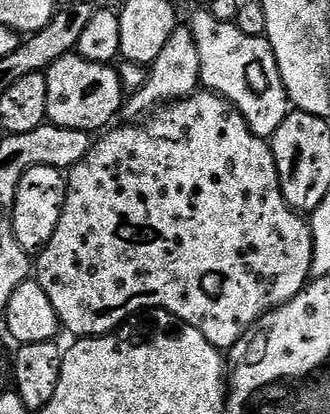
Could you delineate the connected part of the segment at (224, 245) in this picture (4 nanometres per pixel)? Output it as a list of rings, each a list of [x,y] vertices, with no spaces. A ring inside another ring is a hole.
[[[196,92],[174,101],[138,124],[119,125],[108,129],[102,135],[104,138],[100,142],[98,139],[92,145],[91,151],[66,171],[67,195],[61,218],[57,220],[57,230],[53,232],[49,244],[45,244],[42,250],[38,251],[37,261],[33,266],[34,281],[39,282],[41,288],[45,288],[45,296],[49,296],[49,304],[53,304],[62,329],[75,334],[71,336],[94,338],[110,334],[118,331],[128,319],[140,312],[164,310],[177,316],[185,324],[197,328],[197,332],[201,332],[201,336],[205,336],[205,340],[209,340],[209,344],[213,344],[220,352],[230,351],[231,347],[237,344],[237,340],[241,340],[244,330],[249,329],[270,310],[276,310],[281,304],[293,300],[293,296],[300,294],[312,277],[314,244],[311,227],[304,215],[288,206],[281,192],[271,143],[251,131],[245,116],[237,112],[232,102],[225,100],[220,94],[210,92]]]

